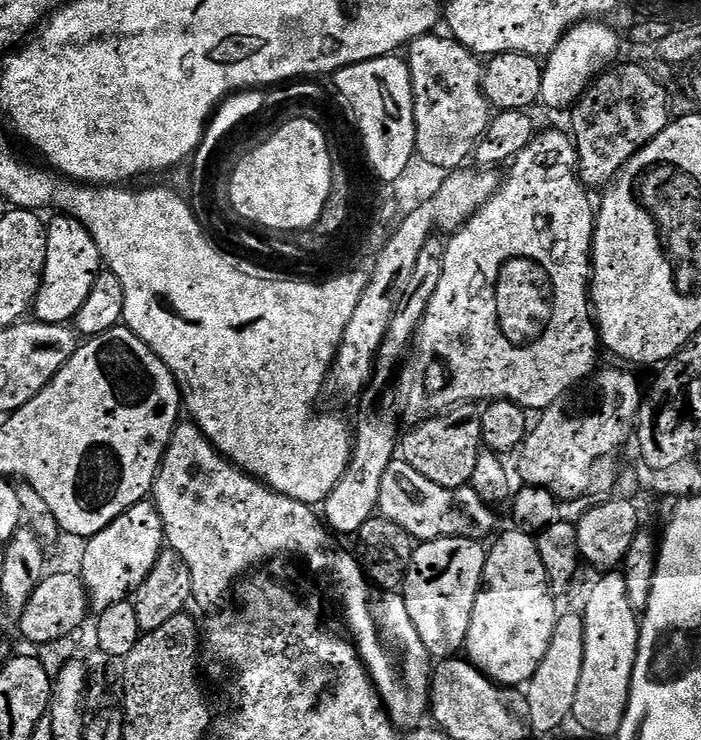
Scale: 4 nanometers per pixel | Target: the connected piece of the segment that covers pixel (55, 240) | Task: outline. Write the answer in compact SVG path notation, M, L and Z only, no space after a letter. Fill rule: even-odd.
M56 214L53 217L53 220L49 219L46 224L48 229L46 266L40 279L40 289L36 295L34 316L35 319L47 324L67 324L75 321L78 310L82 310L82 302L86 302L86 298L90 298L90 286L94 286L98 274L102 271L102 261L98 246L90 234L90 230L86 230L84 224L79 224L71 216L63 214Z

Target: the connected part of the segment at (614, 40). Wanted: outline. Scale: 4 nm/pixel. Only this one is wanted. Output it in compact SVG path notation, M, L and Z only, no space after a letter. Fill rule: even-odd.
M596 18L581 20L579 24L568 29L556 49L546 57L540 91L540 100L543 103L556 108L563 100L579 100L588 91L589 84L617 59L615 56L620 52L620 36L610 25L604 23L608 22L601 22Z

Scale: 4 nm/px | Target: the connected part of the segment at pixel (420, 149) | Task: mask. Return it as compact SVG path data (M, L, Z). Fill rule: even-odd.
M436 35L419 36L406 48L406 59L414 94L416 155L421 156L427 162L432 162L435 166L456 170L467 161L464 160L467 156L469 159L473 155L477 142L484 137L485 130L492 122L494 112L488 99L484 97L484 69L481 57L466 46L459 44L455 38Z

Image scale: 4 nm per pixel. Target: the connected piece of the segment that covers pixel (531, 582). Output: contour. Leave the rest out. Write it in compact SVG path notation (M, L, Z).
M501 531L484 557L484 579L470 618L466 656L497 684L524 686L538 670L542 658L546 658L558 611L546 566L542 566L542 554L538 554L536 536L531 532L511 531Z

